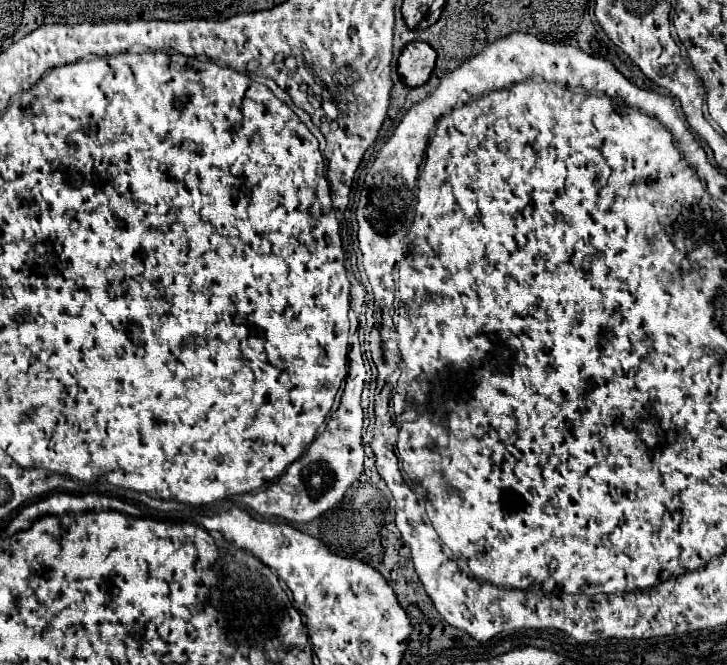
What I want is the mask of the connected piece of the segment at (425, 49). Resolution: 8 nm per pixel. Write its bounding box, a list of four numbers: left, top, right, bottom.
[398,42,436,86]

